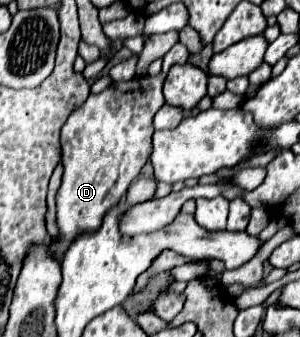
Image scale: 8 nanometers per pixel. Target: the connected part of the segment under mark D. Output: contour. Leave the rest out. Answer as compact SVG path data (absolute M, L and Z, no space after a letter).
M180 42L174 44L172 50L164 56L164 64L162 64L160 74L156 74L156 76L134 76L128 82L112 82L100 94L90 94L86 98L86 102L80 108L76 108L70 114L70 118L66 120L66 124L62 126L62 138L60 140L62 140L64 176L62 176L62 186L60 186L58 196L56 196L56 206L58 206L56 222L58 222L62 240L50 242L52 250L58 256L62 256L66 252L66 248L72 244L72 240L80 232L94 232L100 228L102 218L108 212L108 208L112 208L120 202L120 198L126 194L132 180L138 176L142 166L148 162L150 148L152 148L152 134L154 134L152 118L164 106L164 96L162 96L164 78L174 64L186 64L188 54L190 52L184 44L180 44Z

